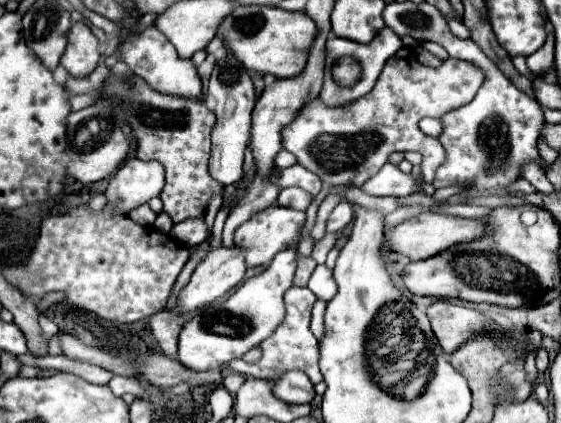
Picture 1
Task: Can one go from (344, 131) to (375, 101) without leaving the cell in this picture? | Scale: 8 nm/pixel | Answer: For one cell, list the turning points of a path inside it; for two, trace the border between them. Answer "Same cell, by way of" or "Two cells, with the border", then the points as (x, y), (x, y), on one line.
Same cell, by way of (364, 121)

